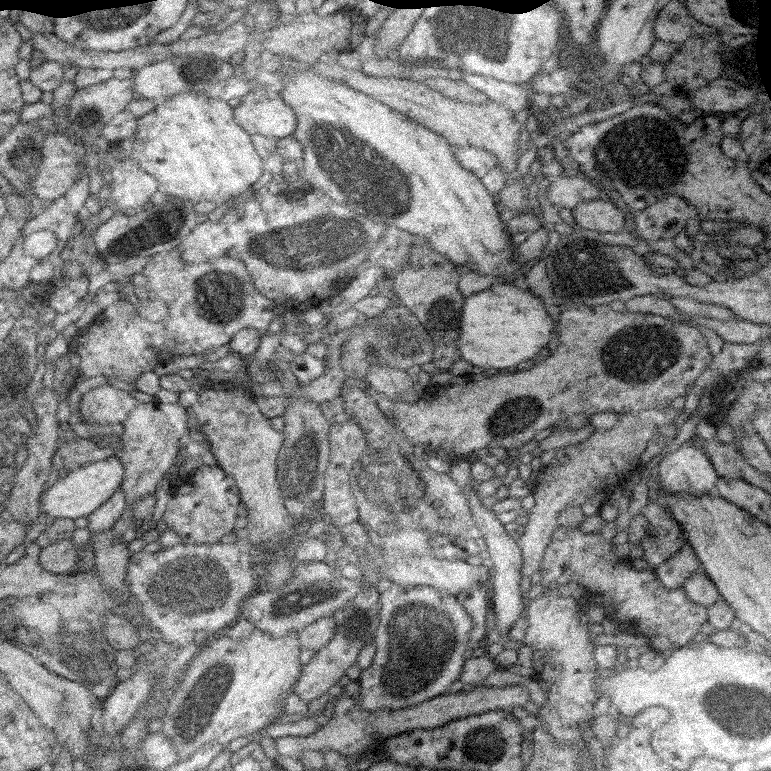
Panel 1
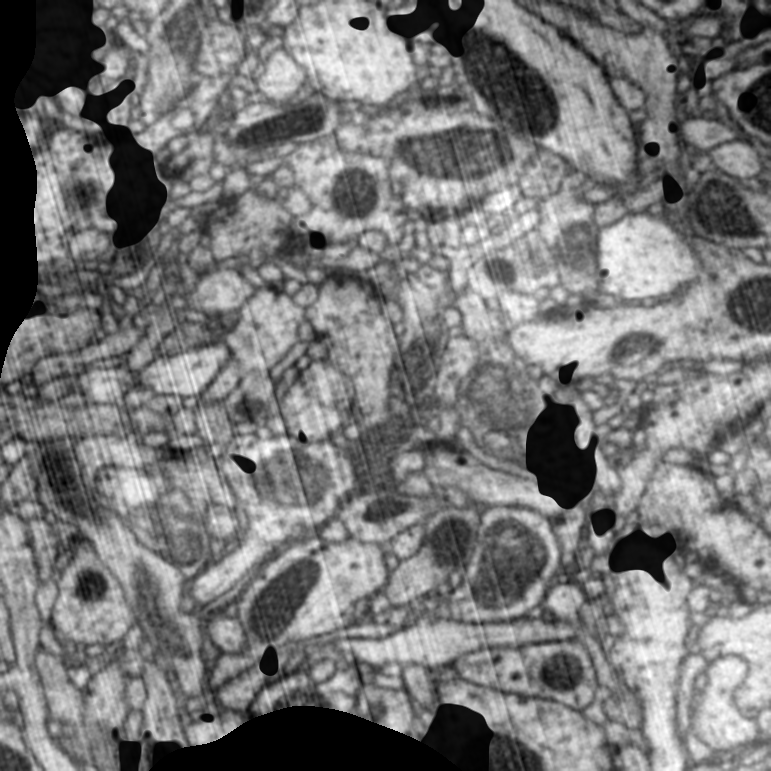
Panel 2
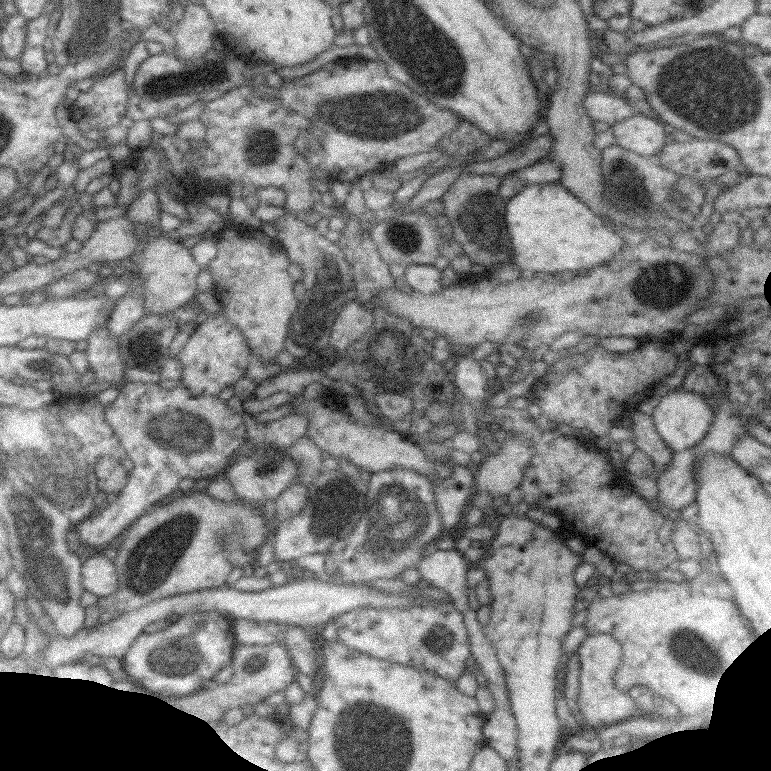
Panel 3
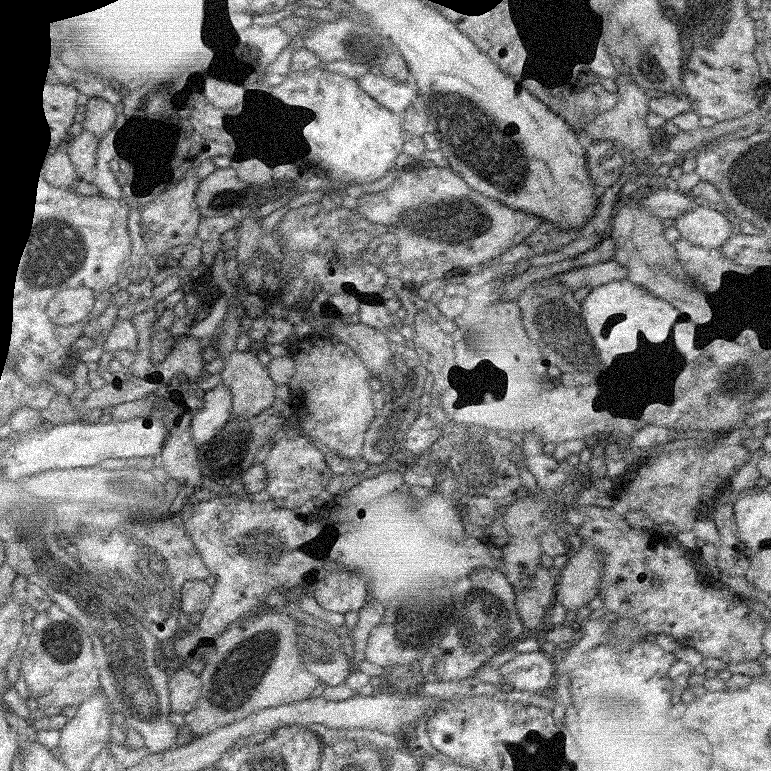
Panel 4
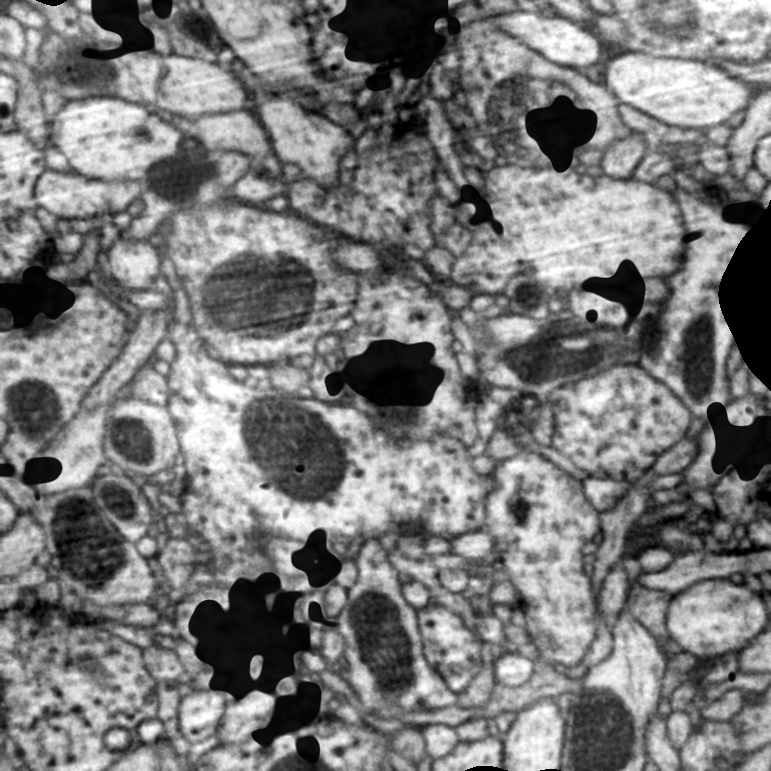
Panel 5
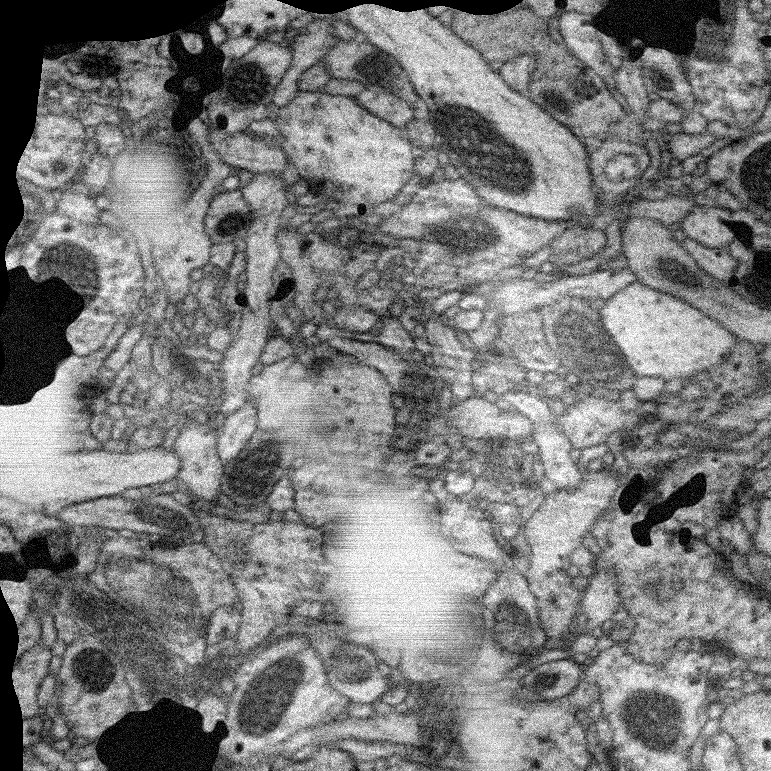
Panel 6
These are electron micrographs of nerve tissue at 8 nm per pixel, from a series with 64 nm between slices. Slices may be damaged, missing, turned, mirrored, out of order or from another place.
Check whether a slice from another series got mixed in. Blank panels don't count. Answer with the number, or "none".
5

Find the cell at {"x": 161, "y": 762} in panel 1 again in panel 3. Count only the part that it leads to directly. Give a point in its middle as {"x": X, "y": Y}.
{"x": 100, "y": 577}

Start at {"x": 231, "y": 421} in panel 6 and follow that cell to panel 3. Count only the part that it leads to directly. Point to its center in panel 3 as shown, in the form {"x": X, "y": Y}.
{"x": 129, "y": 312}

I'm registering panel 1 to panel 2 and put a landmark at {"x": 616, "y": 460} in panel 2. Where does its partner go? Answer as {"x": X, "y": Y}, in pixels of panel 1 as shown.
{"x": 512, "y": 527}

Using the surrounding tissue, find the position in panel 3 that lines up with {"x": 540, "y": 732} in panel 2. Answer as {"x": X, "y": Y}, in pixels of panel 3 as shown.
{"x": 414, "y": 698}

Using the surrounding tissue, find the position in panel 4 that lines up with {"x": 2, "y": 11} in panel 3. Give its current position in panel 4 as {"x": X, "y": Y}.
{"x": 67, "y": 132}

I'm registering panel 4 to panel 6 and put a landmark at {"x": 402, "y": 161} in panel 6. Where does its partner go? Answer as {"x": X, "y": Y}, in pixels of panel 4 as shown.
{"x": 393, "y": 145}

